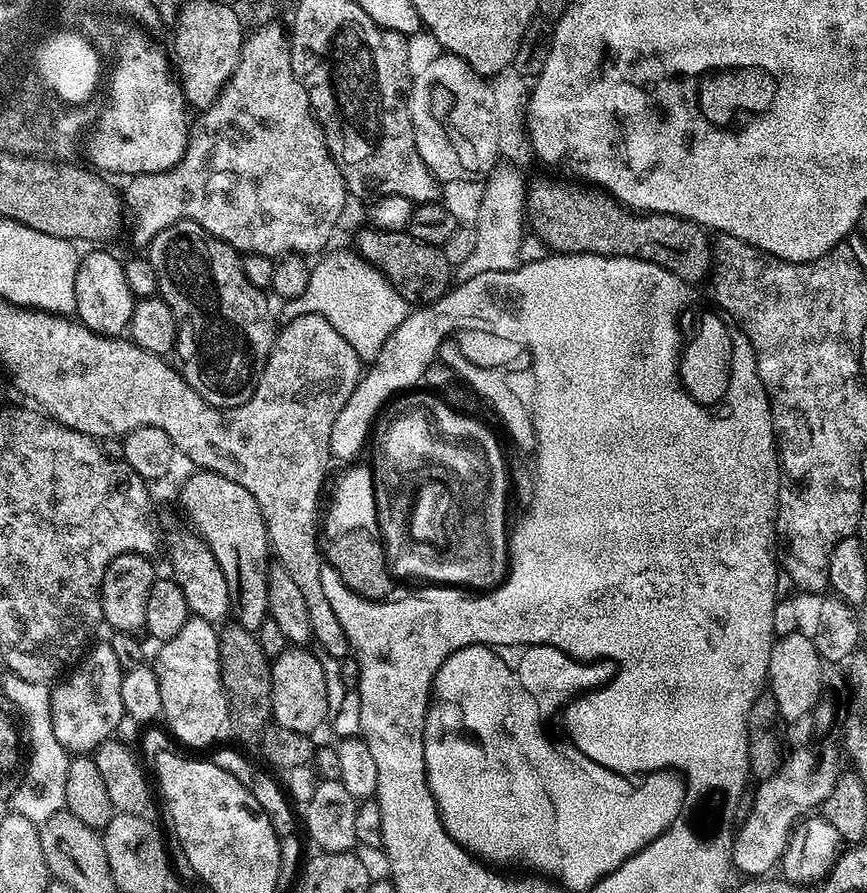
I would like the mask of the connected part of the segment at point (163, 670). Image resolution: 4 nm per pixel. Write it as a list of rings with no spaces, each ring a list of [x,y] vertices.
[[[189,615],[186,626],[182,626],[174,638],[163,641],[159,648],[154,667],[158,688],[162,690],[162,720],[168,723],[164,723],[167,731],[192,748],[211,749],[227,741],[224,739],[233,727],[222,686],[217,625],[200,616]]]

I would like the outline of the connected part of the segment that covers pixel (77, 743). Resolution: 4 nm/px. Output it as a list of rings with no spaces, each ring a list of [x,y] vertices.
[[[111,643],[91,648],[51,689],[54,736],[70,754],[95,753],[98,745],[117,735],[116,727],[126,720],[122,706],[122,678],[126,669],[118,662]]]

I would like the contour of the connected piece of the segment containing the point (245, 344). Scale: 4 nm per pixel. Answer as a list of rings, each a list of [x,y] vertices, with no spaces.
[[[179,220],[166,226],[147,245],[146,259],[154,266],[154,274],[158,274],[158,295],[170,306],[176,319],[174,357],[180,376],[210,406],[223,409],[242,406],[254,394],[260,372],[272,353],[277,329],[272,328],[268,300],[264,297],[267,295],[246,278],[241,253],[211,236],[198,222]]]

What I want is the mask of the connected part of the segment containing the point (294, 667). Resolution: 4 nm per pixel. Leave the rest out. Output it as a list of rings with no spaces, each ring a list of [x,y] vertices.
[[[288,646],[280,656],[271,661],[272,719],[286,730],[312,734],[315,733],[315,728],[330,716],[330,710],[328,714],[328,676],[320,665],[321,657],[315,651],[314,653],[304,651],[308,650]]]

